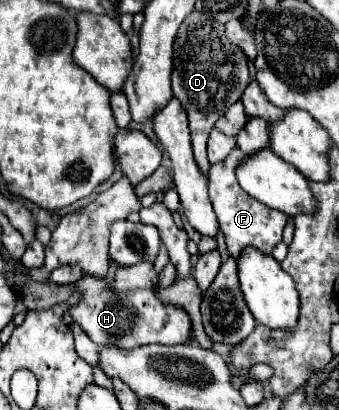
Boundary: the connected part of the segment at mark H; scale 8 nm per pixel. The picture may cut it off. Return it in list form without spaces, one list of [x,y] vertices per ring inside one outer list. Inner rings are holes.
[[[112,262],[110,272],[104,280],[82,278],[78,284],[78,288],[82,290],[82,298],[76,306],[68,308],[74,322],[80,324],[80,328],[92,338],[92,342],[96,342],[98,346],[118,346],[118,348],[136,348],[136,346],[144,346],[144,344],[152,344],[152,342],[156,342],[156,344],[186,344],[192,336],[192,322],[190,322],[190,316],[182,308],[160,304],[160,300],[154,296],[154,290],[136,290],[128,296],[114,296],[108,292],[108,284],[112,282],[116,268],[118,268],[118,264]]]

